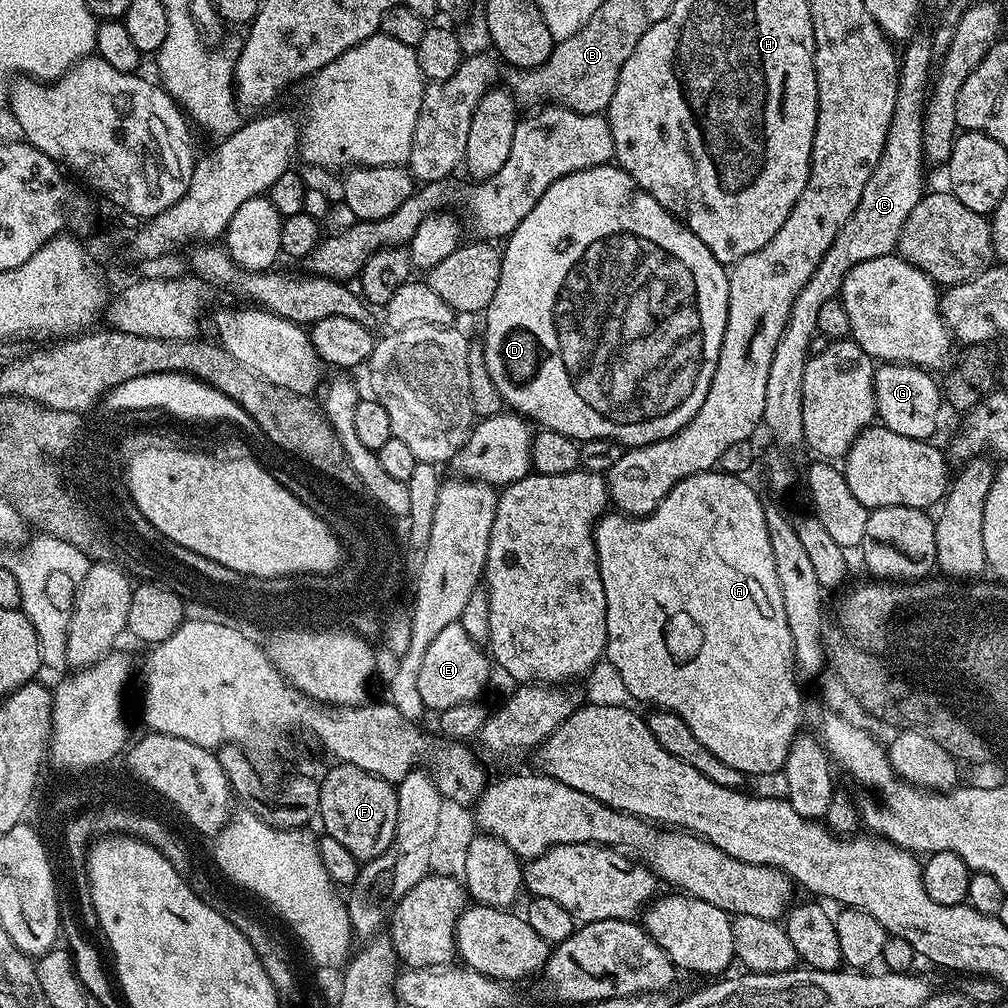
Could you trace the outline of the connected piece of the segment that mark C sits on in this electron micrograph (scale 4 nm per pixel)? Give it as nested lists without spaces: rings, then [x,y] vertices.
[[[913,38],[903,48],[898,60],[898,94],[894,102],[894,118],[890,118],[890,130],[886,130],[886,146],[882,146],[882,158],[878,158],[878,166],[874,166],[874,174],[870,174],[866,190],[862,190],[862,202],[858,202],[846,226],[838,230],[838,238],[834,238],[830,250],[826,250],[814,274],[810,274],[806,286],[802,286],[802,290],[794,298],[790,318],[782,330],[782,338],[778,338],[778,346],[774,346],[774,358],[770,358],[770,374],[766,377],[766,410],[762,424],[765,429],[768,427],[772,431],[772,436],[778,443],[785,444],[780,445],[785,449],[792,448],[795,444],[804,444],[802,374],[813,351],[812,339],[817,339],[818,336],[818,309],[825,302],[839,297],[846,274],[850,274],[850,270],[854,270],[858,262],[870,262],[870,258],[882,258],[896,252],[902,226],[906,226],[910,210],[918,206],[921,196],[926,192],[922,130],[926,91],[934,72],[932,44],[928,40]]]

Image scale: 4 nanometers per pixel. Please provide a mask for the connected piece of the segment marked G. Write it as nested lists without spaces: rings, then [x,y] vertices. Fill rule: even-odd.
[[[881,363],[874,374],[874,394],[876,395],[876,411],[881,425],[894,434],[902,434],[915,440],[933,439],[936,423],[940,420],[940,404],[942,408],[942,388],[932,381],[931,371],[918,368],[914,364]]]

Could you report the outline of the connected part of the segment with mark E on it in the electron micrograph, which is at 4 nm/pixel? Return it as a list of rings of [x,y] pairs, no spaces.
[[[457,622],[445,626],[427,647],[422,657],[422,670],[418,670],[418,694],[422,694],[425,709],[432,711],[433,708],[433,713],[439,714],[448,707],[479,701],[492,672],[494,664],[489,653],[468,637]]]

